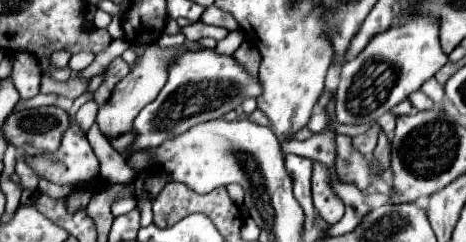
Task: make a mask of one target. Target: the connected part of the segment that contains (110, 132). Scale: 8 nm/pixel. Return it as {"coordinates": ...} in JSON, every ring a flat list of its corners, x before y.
{"coordinates":[[149,45,149,49,145,51,145,55,141,57,141,61,137,65,131,67,129,75,123,77,119,81,119,85,115,85,111,97,99,105,99,111,97,111,97,117,95,117,95,123,99,125,101,133,107,137,107,139,117,139,125,133,131,131,131,125,135,121,135,117,139,115,139,111,157,97,157,93,163,89,165,81,167,81,167,65,171,61,175,61,175,57,179,57,183,51,177,51,177,49,163,49,159,45]]}

